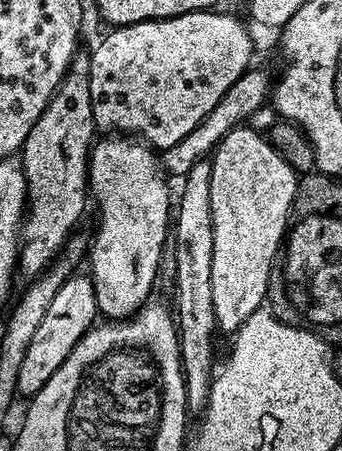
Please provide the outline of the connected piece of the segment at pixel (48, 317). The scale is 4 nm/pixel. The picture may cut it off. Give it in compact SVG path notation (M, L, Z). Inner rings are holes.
M76 273L57 289L57 297L45 309L45 318L35 330L33 341L29 341L29 349L25 353L25 361L21 361L21 373L17 373L18 394L24 397L35 395L61 369L61 364L69 353L73 353L73 345L85 337L85 333L96 326L95 290L86 274Z

